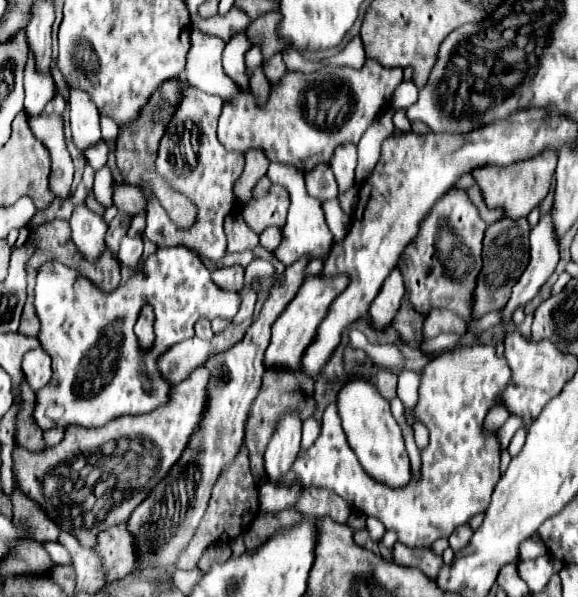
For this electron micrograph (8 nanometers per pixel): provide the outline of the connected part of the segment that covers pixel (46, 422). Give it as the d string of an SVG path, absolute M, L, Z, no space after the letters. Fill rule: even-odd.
M184 245L158 249L126 283L110 293L100 291L76 269L50 261L36 277L36 311L40 317L38 339L52 357L54 375L50 383L36 393L34 421L42 431L68 425L92 429L104 427L122 415L154 411L168 403L172 389L158 371L158 357L176 343L194 337L198 319L232 319L238 307L240 293L220 289L208 277L202 259ZM144 303L150 303L156 315L156 343L146 357L138 353L138 341L134 337L134 325ZM140 367L152 381L152 395L140 385Z

